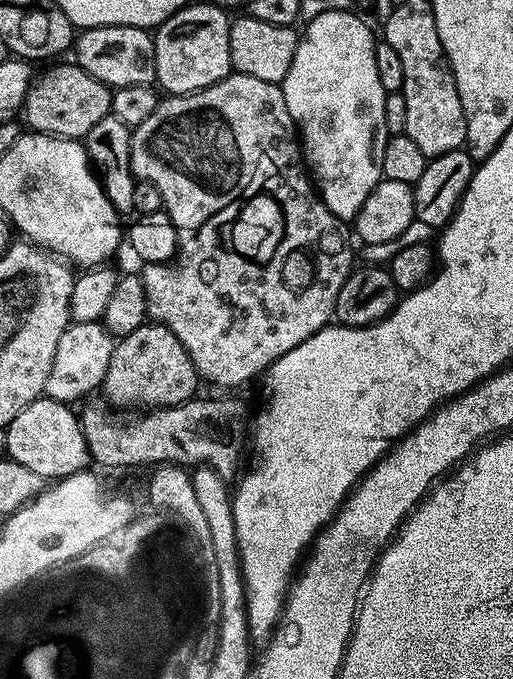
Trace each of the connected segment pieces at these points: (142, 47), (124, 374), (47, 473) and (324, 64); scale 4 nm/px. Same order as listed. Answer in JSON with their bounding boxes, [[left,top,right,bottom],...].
[[74,24,156,89],[102,322,197,410],[7,398,90,478],[282,10,389,222]]

